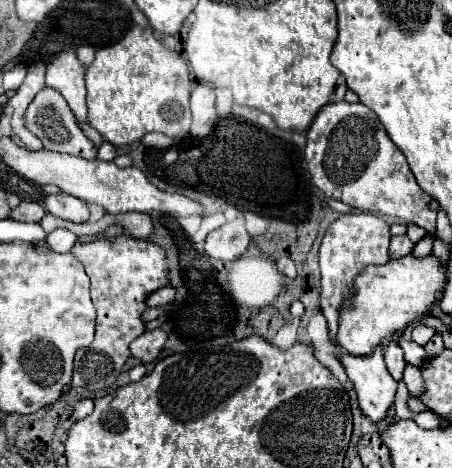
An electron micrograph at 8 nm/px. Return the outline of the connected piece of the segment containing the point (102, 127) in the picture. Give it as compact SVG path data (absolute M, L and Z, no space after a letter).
M133 26L123 40L113 45L98 48L93 64L85 76L87 82L87 122L103 136L105 142L113 146L133 144L149 132L163 132L173 138L183 138L189 134L191 110L189 110L189 68L185 60L167 50L149 26Z

